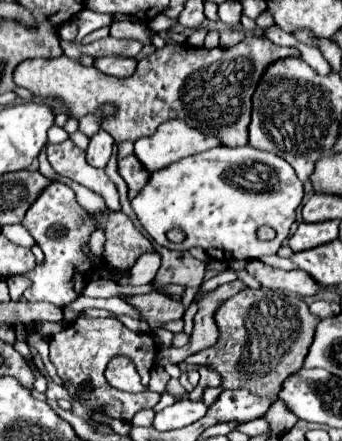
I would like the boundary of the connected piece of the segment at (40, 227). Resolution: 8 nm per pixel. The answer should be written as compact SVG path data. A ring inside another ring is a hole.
M53 182L53 186L49 186L49 190L45 190L45 194L37 198L37 202L33 202L33 206L27 210L21 224L29 230L29 234L35 238L35 242L45 254L45 260L37 268L23 274L31 282L31 286L23 292L23 296L29 302L45 300L45 302L59 306L63 310L63 322L65 324L73 322L75 318L79 318L81 312L73 312L67 306L81 296L83 288L93 276L95 268L89 262L89 254L83 252L83 246L87 244L97 224L83 208L79 212L75 192L67 184L61 184L61 182Z

